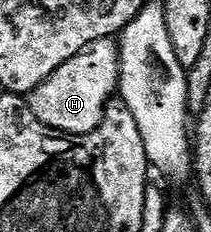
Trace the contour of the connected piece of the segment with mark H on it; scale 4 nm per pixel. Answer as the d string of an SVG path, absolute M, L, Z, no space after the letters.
M113 39L97 40L86 51L76 54L56 74L49 76L44 83L29 93L28 103L32 114L44 126L55 132L65 132L67 136L88 134L100 126L106 113L106 106L115 99L118 80L121 78L122 58L120 48Z

